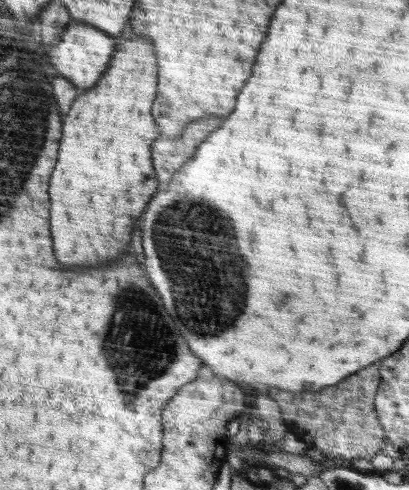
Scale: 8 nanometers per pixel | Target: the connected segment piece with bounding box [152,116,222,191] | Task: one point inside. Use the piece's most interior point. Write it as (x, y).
(169, 156)

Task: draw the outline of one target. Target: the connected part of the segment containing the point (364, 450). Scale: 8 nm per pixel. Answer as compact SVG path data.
M377 361L362 372L356 372L356 376L352 376L352 380L344 380L340 388L324 388L324 392L312 394L292 394L270 388L267 395L278 403L286 428L308 446L321 449L327 462L334 457L370 461L376 454L382 453L384 446L382 425L377 419L377 412L374 412L374 396L381 381L379 366Z

